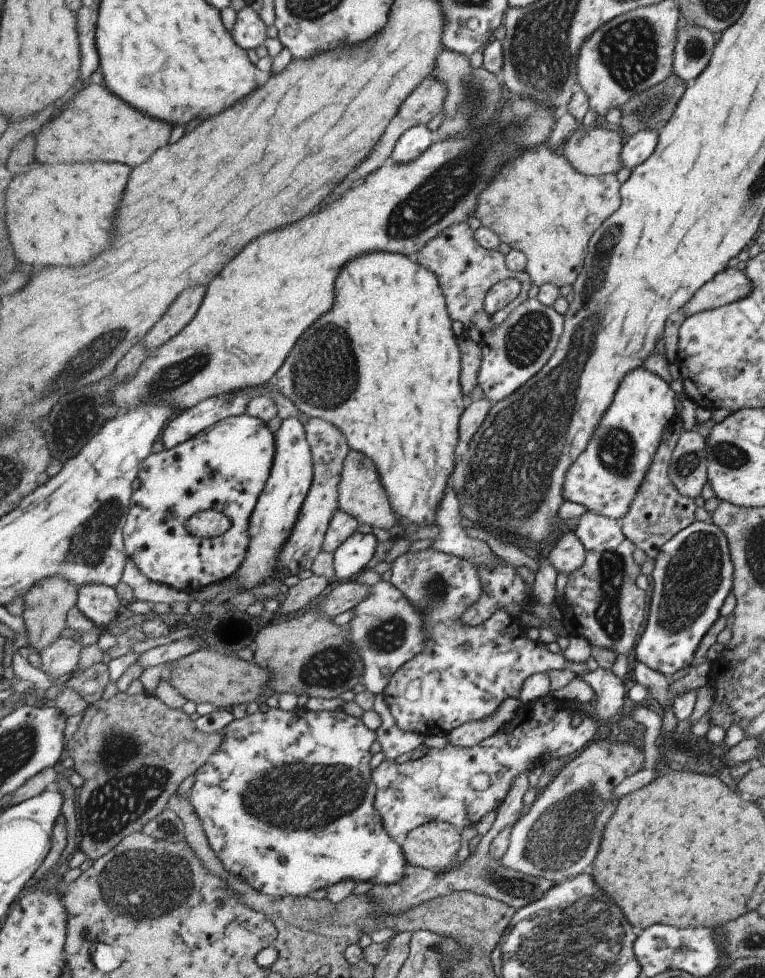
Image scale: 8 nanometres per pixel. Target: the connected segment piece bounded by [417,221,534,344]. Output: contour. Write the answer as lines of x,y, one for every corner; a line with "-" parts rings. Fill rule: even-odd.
467,221
451,225
445,233
435,237
423,248
422,252
419,252
417,261
437,273
452,318
462,323
465,332
471,339
482,344
488,333
500,327
517,310
517,307
529,298
529,290
533,288
534,282
529,273
511,270
506,263
506,255
499,250
481,246
478,239
475,238
475,233
476,231
473,231
-
507,279
517,279
522,282
520,295
506,307
490,315
485,310
487,294
495,285

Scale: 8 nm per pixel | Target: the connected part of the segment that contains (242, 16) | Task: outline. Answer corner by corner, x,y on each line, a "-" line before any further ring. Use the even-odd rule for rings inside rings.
244,6
237,12
232,35
244,49
257,50
267,40
267,24
254,7

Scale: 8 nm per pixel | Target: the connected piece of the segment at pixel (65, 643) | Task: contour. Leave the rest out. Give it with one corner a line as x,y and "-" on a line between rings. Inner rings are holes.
78,636
73,638
60,638
55,644
51,644
41,652
41,670
55,682
65,680
75,668
83,663
79,660
79,654
83,650

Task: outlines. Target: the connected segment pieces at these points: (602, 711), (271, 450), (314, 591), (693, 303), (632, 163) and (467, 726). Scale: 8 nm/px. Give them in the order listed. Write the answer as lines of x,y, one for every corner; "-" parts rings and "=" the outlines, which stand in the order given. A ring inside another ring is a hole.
597,667
594,671
591,671
586,675
579,675
579,677
583,677
586,683
589,683
591,687
595,689
596,692
596,703
592,706
593,708
593,716
596,718
598,722
598,726
605,720
610,720
613,722
611,718
615,716
619,716
619,711
623,708
623,704
625,704
625,684
623,684
623,679
619,678
615,672
611,669
605,669
601,667
=
247,412
224,418
168,451
151,453
139,473
140,487
134,492
133,505
124,528
130,560
143,570
143,574
147,574
149,580
163,586
175,587
175,590
187,591
189,594
229,578
242,565
249,553
250,526
254,510
266,490
267,481
270,480
275,457
275,434
264,420
-
207,508
226,512
234,520
231,530
212,539
199,535
191,536
187,522
191,520
191,516
=
313,574
312,577
301,580
298,585
286,589
285,598
280,602
278,614
293,614
317,600
332,580
=
726,268
713,279
695,289
694,296
683,306
682,312
690,317
709,309
739,302
749,292
749,280
741,271
=
642,130
633,137
626,138
622,151
620,152
620,162
622,168
634,170
639,164
649,160
658,143
657,131
=
517,697
502,702
501,709
497,713
478,721
463,724
448,734
447,740
449,744
458,747
478,745
482,740
497,734
508,722
511,722
521,706
523,706
523,702

